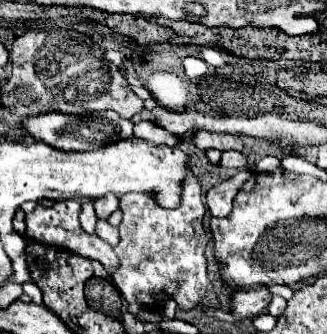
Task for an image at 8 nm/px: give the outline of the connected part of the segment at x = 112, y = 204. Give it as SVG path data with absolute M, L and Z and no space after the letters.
M103 196L101 200L95 200L95 210L97 210L97 218L107 220L115 210L117 210L119 202L115 196Z

